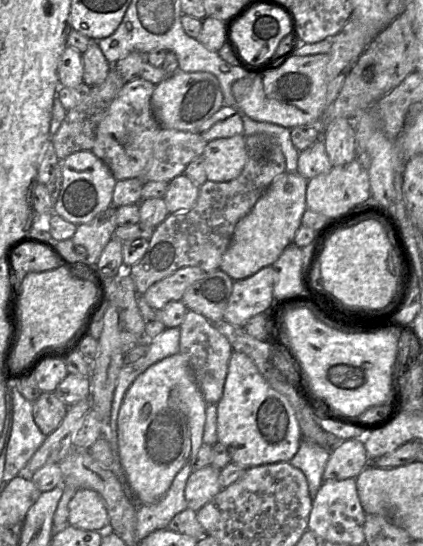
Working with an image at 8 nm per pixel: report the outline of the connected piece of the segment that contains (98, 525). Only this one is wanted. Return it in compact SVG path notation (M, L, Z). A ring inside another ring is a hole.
M89 488L77 489L69 502L68 524L83 530L105 530L110 527L109 515L102 497Z

